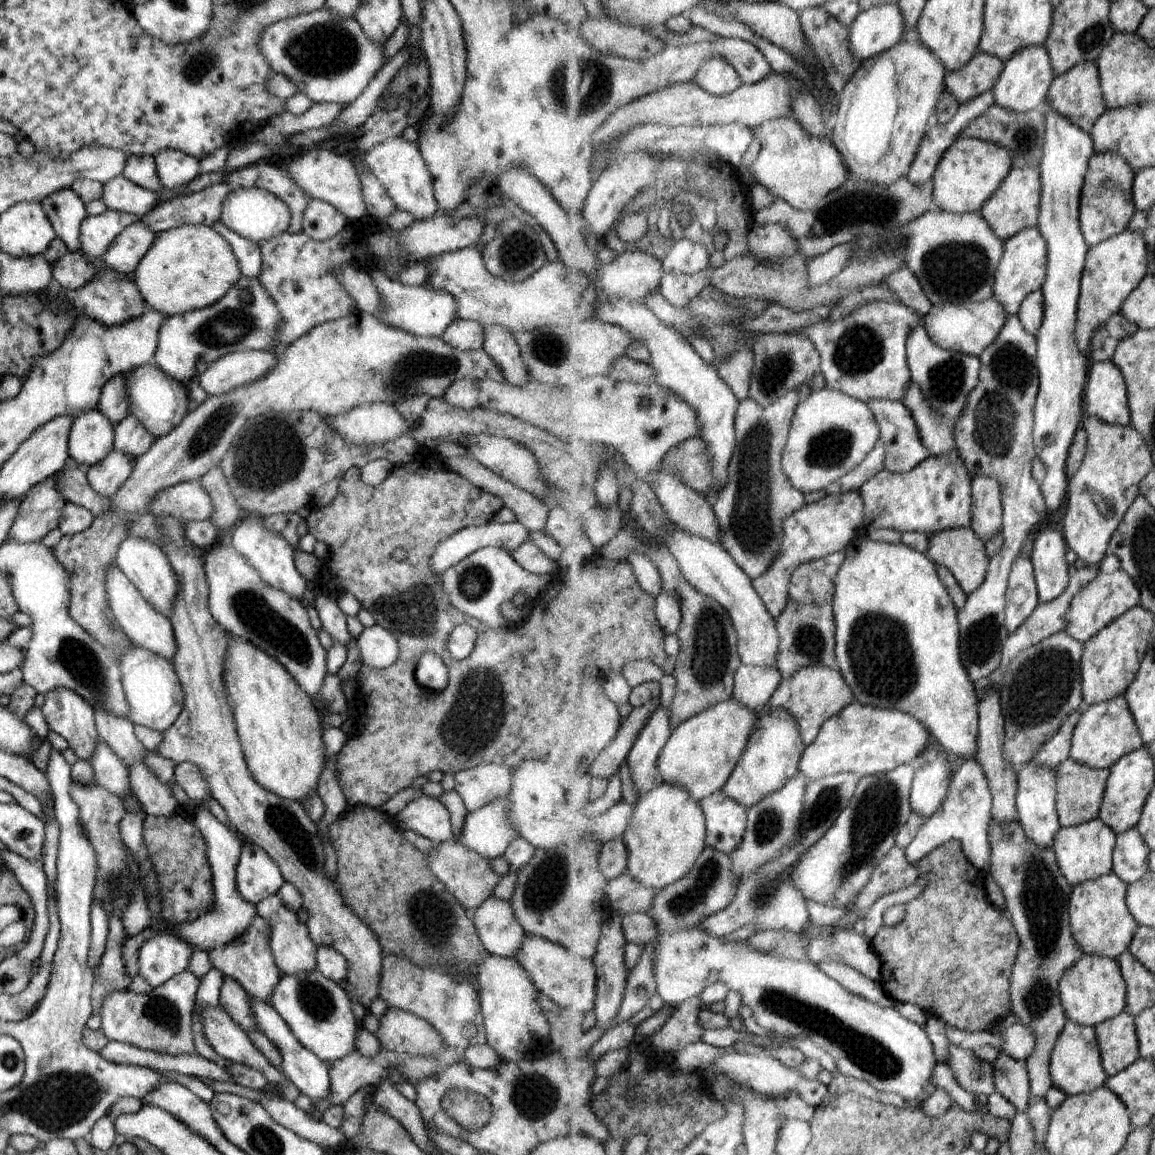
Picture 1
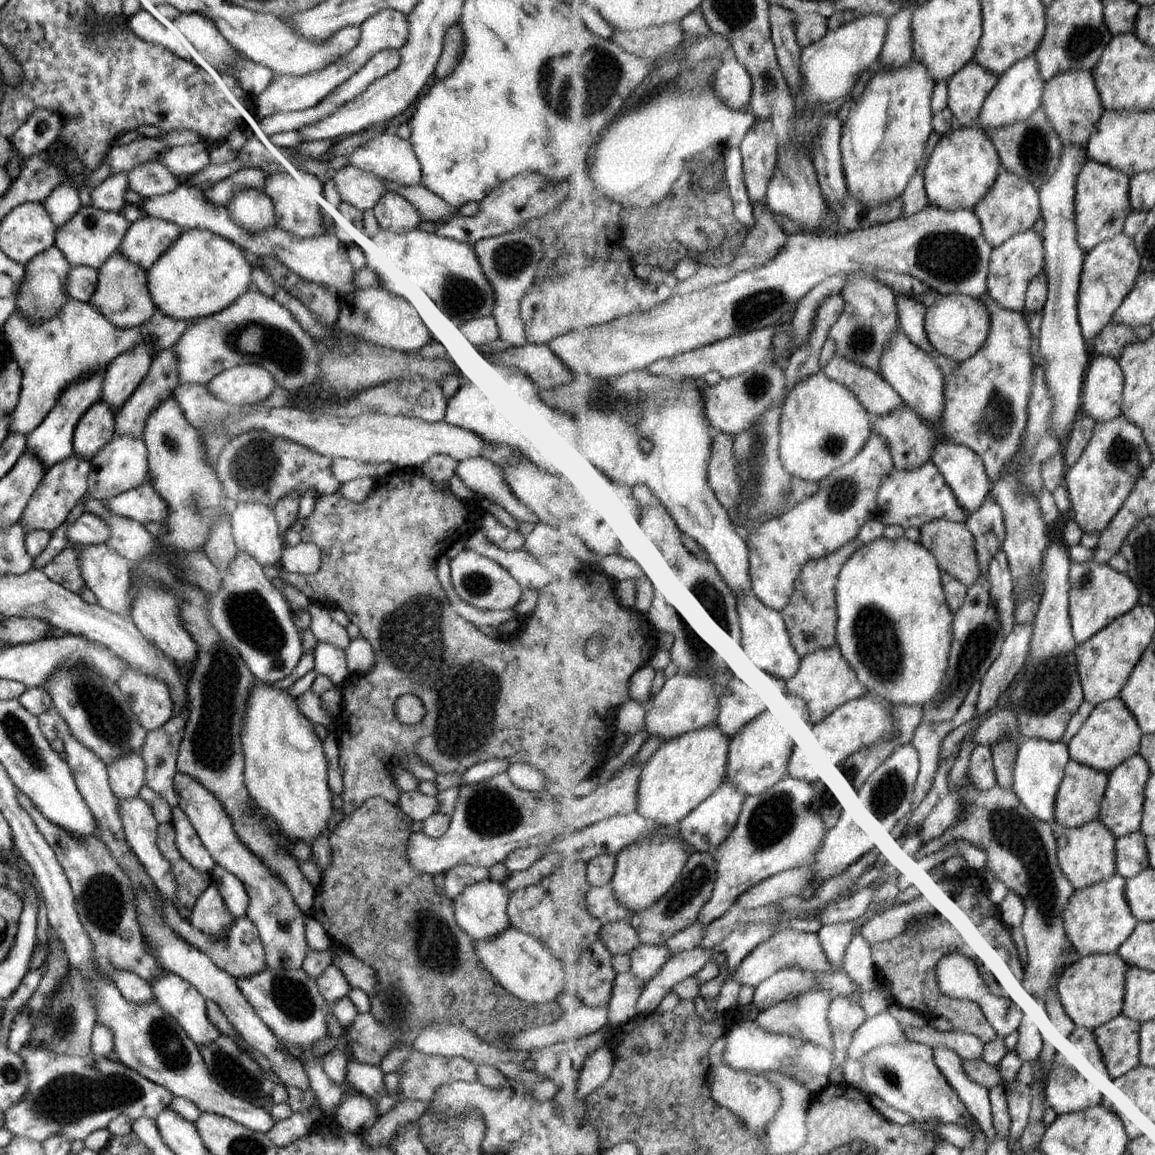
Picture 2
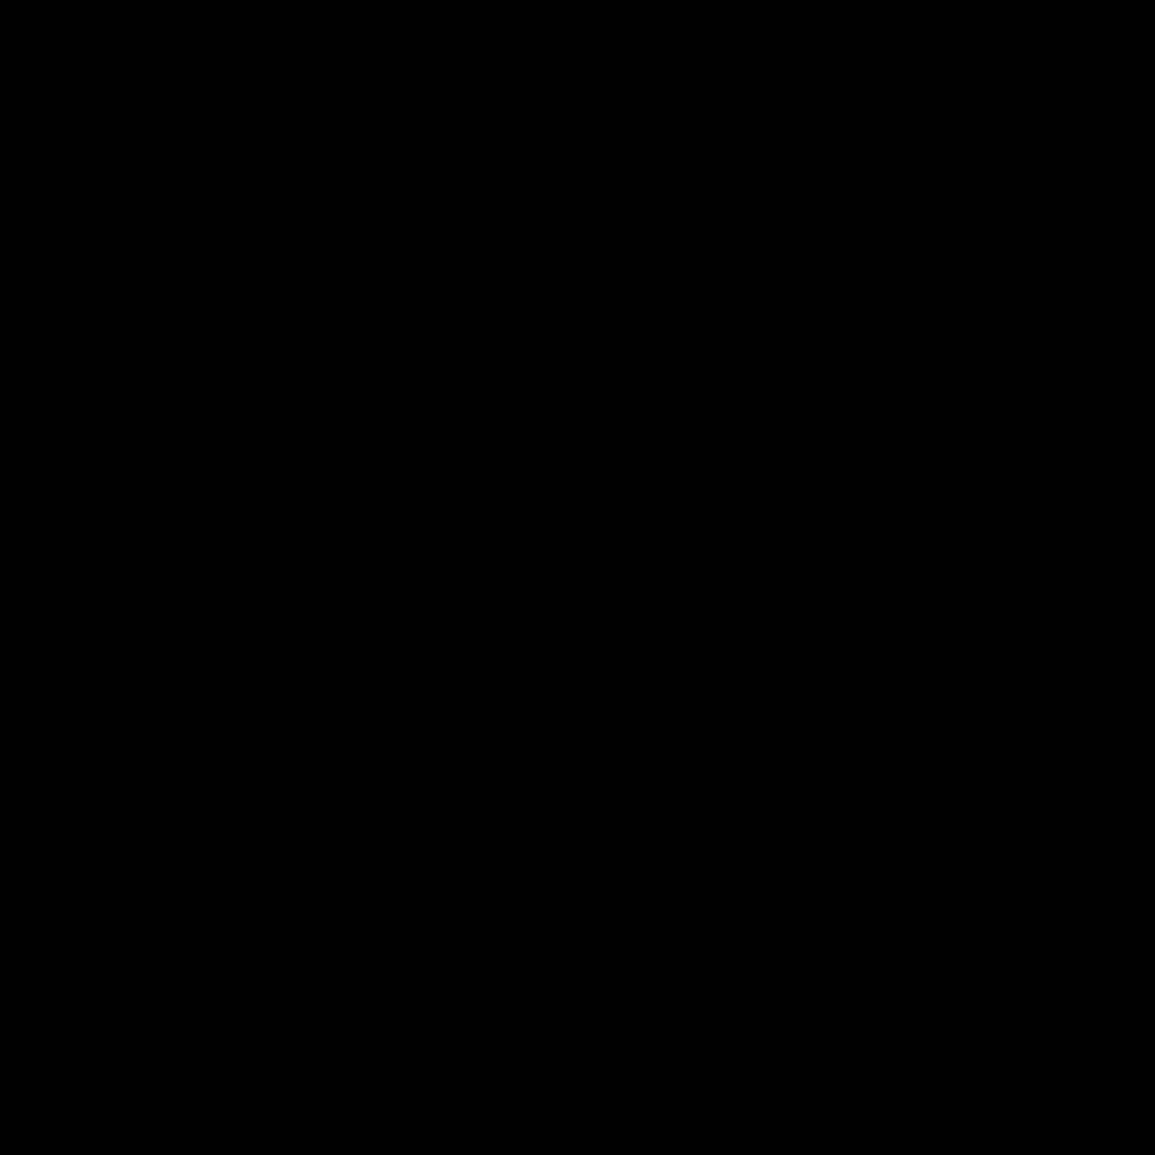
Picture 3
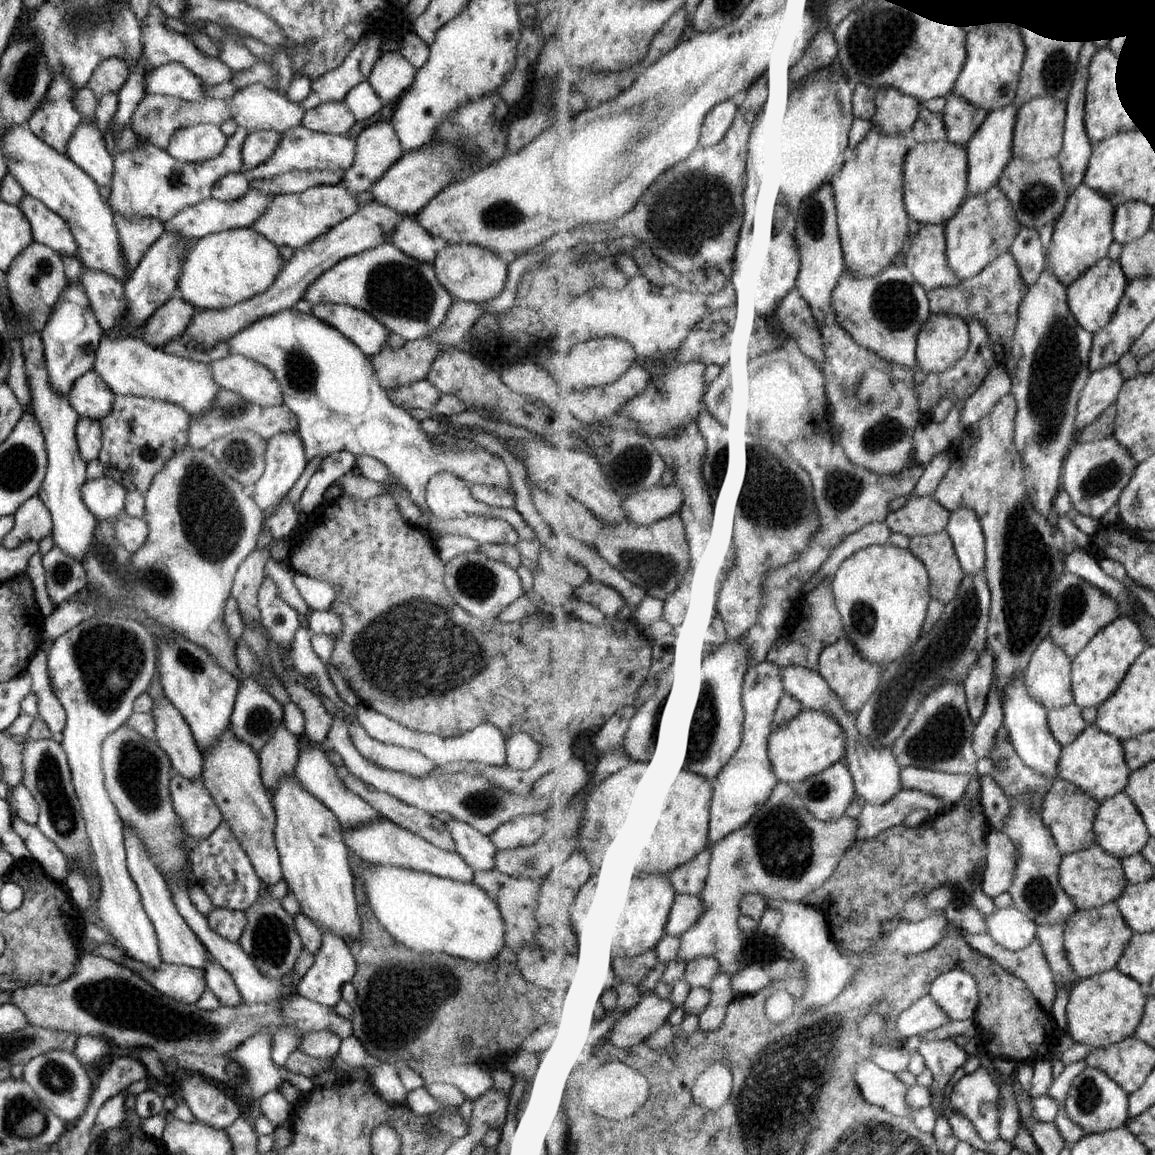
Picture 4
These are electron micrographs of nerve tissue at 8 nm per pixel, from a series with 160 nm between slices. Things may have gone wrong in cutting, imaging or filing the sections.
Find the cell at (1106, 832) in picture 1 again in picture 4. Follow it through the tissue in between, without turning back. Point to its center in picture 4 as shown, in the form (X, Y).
(1093, 878)

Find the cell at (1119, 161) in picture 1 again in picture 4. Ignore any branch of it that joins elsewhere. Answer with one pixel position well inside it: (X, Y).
(1083, 235)

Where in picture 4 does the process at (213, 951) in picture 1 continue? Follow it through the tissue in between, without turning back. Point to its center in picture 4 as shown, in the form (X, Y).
(229, 925)

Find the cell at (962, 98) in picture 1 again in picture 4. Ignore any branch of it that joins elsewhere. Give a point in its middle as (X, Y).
(963, 120)

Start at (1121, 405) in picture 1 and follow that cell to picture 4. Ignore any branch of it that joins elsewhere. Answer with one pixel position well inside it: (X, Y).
(1104, 388)

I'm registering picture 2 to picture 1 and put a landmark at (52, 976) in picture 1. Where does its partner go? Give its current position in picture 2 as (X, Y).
(44, 983)

